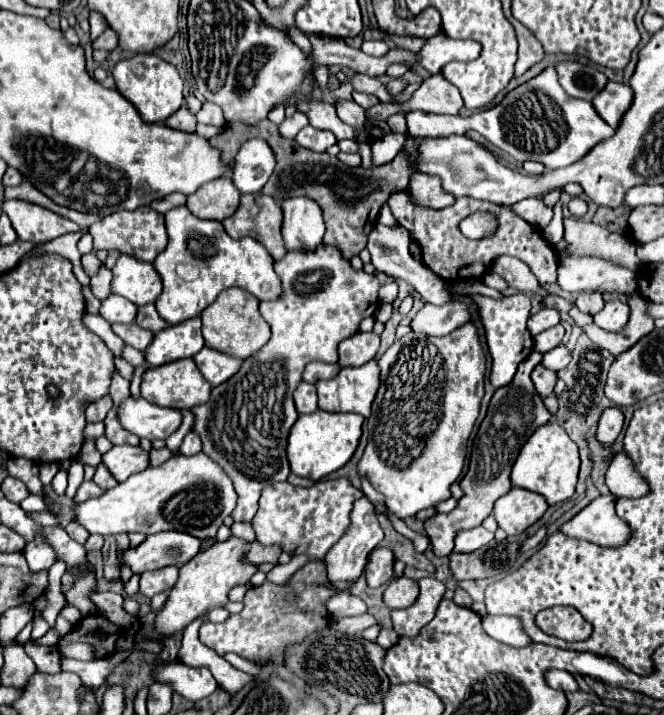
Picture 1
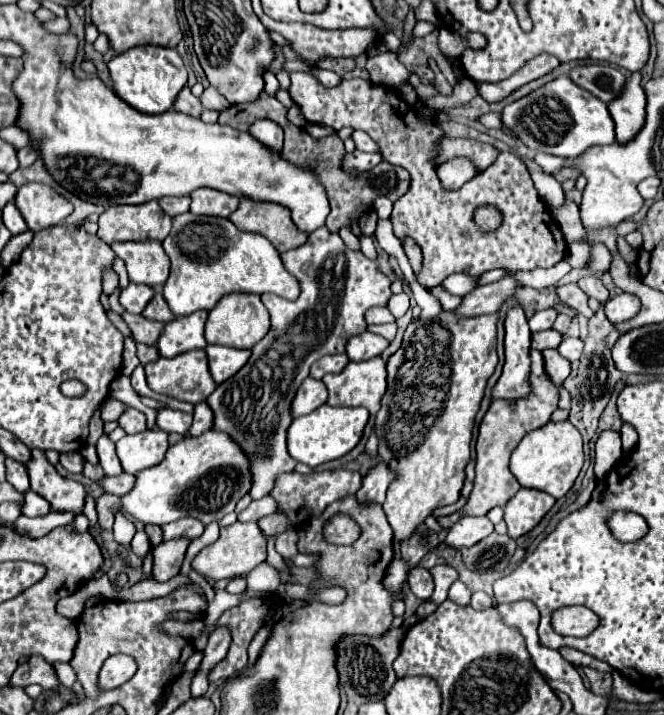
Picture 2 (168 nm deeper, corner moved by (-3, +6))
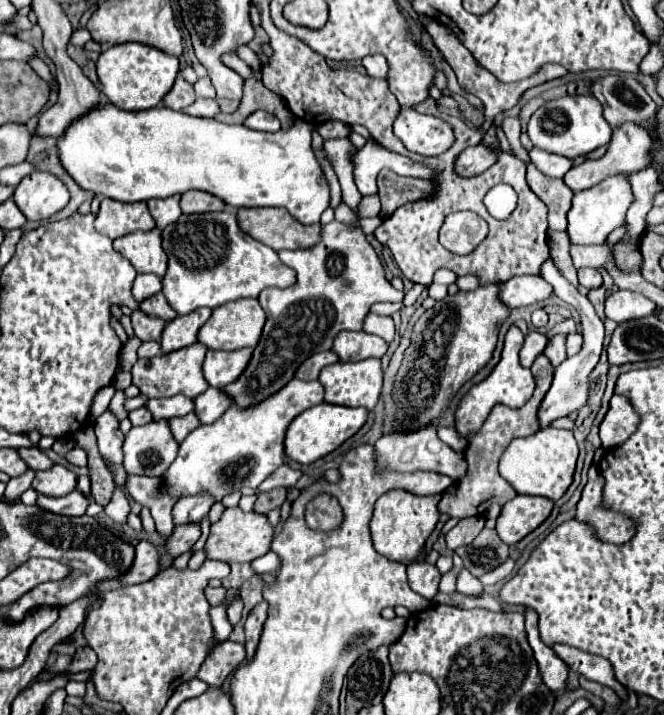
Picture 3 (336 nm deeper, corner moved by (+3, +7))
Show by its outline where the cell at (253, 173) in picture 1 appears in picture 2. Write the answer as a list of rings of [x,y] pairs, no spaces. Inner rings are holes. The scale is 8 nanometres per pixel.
[[[259,119],[249,127],[249,133],[259,143],[263,143],[267,149],[271,149],[275,153],[281,153],[281,149],[283,149],[283,131],[277,123],[271,123],[269,119]]]

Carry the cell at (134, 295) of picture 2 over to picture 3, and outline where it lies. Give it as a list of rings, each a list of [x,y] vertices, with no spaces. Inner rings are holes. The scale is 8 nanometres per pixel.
[[[139,274],[133,284],[133,296],[137,296],[137,302],[143,302],[145,298],[161,292],[161,280],[163,278],[157,274]]]

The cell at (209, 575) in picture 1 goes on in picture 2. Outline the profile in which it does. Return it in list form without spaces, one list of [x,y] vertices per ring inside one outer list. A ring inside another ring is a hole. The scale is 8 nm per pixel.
[[[235,523],[231,527],[223,527],[221,529],[221,537],[205,547],[203,551],[199,551],[195,555],[195,559],[191,561],[191,569],[197,571],[201,577],[219,581],[219,579],[229,579],[235,575],[245,575],[249,573],[255,565],[263,563],[267,557],[267,549],[265,549],[265,537],[261,535],[257,523]]]

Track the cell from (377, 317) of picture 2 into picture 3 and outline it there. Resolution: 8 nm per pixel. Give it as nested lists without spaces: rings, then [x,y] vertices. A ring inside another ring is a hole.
[[[377,302],[371,306],[371,312],[391,316],[393,312],[397,312],[397,310],[401,310],[401,308],[403,308],[403,304],[401,302]]]

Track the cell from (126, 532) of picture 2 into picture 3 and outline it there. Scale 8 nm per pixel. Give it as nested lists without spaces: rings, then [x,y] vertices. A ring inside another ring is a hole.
[[[115,486],[115,492],[113,492],[113,496],[111,496],[111,502],[109,502],[107,508],[105,508],[105,514],[107,514],[111,520],[115,520],[117,524],[127,522],[129,500],[127,500],[127,496],[125,496],[125,492],[123,492],[121,486]]]

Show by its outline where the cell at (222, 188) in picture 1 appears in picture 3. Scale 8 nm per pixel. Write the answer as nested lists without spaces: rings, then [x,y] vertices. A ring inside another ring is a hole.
[[[189,190],[185,194],[181,194],[181,202],[179,202],[183,214],[195,214],[195,212],[221,212],[225,208],[225,204],[215,198],[213,194],[201,192],[201,190]]]

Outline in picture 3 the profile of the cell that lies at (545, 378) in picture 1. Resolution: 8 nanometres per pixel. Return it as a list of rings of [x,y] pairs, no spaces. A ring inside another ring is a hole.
[[[555,334],[555,336],[551,336],[549,338],[549,344],[547,344],[547,348],[545,348],[545,352],[543,352],[549,360],[551,360],[551,364],[553,366],[559,366],[559,362],[563,362],[565,360],[565,334]]]

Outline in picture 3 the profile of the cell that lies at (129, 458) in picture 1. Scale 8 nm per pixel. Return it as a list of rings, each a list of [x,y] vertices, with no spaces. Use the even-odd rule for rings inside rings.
[[[157,420],[131,428],[123,444],[123,466],[129,474],[161,476],[177,458],[179,442],[175,442],[169,422]]]

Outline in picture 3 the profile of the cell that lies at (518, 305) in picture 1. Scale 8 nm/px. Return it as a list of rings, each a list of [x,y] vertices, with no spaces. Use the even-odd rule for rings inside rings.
[[[511,326],[505,336],[505,348],[503,348],[499,364],[491,370],[491,374],[483,382],[479,382],[475,386],[475,392],[467,392],[463,396],[463,400],[459,402],[459,406],[455,410],[455,430],[459,432],[461,438],[469,440],[473,434],[477,434],[477,430],[483,426],[485,418],[489,416],[489,412],[495,404],[509,404],[511,408],[519,408],[531,398],[531,394],[535,390],[535,380],[533,380],[531,370],[523,368],[519,364],[521,346],[523,346],[523,334],[517,326]]]

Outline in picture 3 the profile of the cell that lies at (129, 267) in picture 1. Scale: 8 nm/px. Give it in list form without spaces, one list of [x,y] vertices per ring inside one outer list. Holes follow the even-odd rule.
[[[153,228],[149,232],[137,230],[123,238],[113,240],[113,248],[123,254],[139,274],[157,274],[165,276],[167,272],[167,254],[161,248],[161,230]]]

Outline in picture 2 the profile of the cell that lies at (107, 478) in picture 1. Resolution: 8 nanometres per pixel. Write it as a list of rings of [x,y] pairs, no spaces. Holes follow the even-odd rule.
[[[107,435],[99,437],[97,455],[99,455],[99,463],[101,463],[103,471],[105,471],[105,475],[119,475],[123,471],[119,459],[117,459],[117,453],[115,453],[115,443],[111,443],[107,439]]]

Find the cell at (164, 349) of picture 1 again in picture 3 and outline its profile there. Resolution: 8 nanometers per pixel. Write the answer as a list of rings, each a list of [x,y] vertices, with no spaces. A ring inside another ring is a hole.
[[[197,310],[197,314],[177,316],[175,320],[165,324],[163,336],[161,336],[161,348],[163,352],[173,352],[177,348],[185,348],[197,342],[199,328],[207,322],[211,316],[211,310]]]

